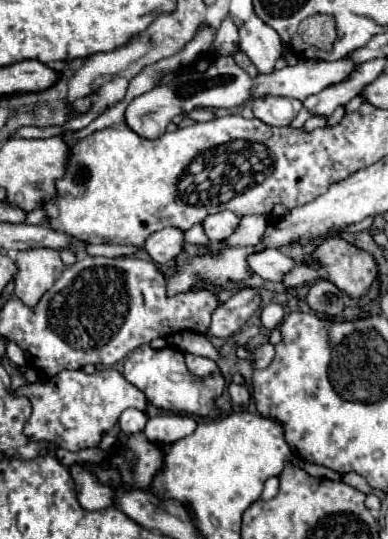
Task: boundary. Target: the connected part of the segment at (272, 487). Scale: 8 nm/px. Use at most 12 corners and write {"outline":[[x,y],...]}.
{"outline":[[279,476],[265,482],[261,498],[271,500],[279,492]]}

